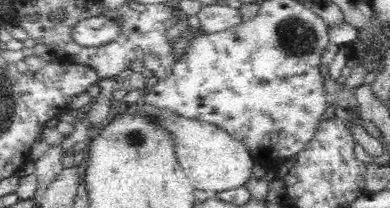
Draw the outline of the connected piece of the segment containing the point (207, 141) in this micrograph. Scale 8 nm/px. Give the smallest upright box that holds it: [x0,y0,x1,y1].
[128,99,254,192]

